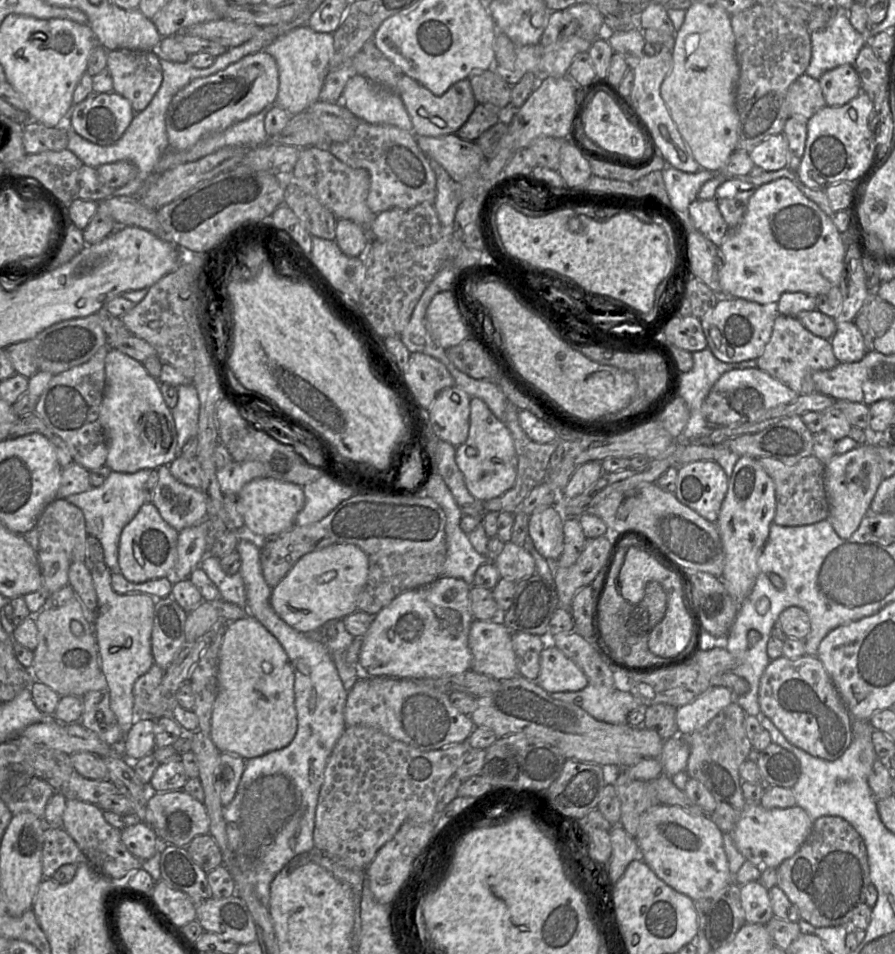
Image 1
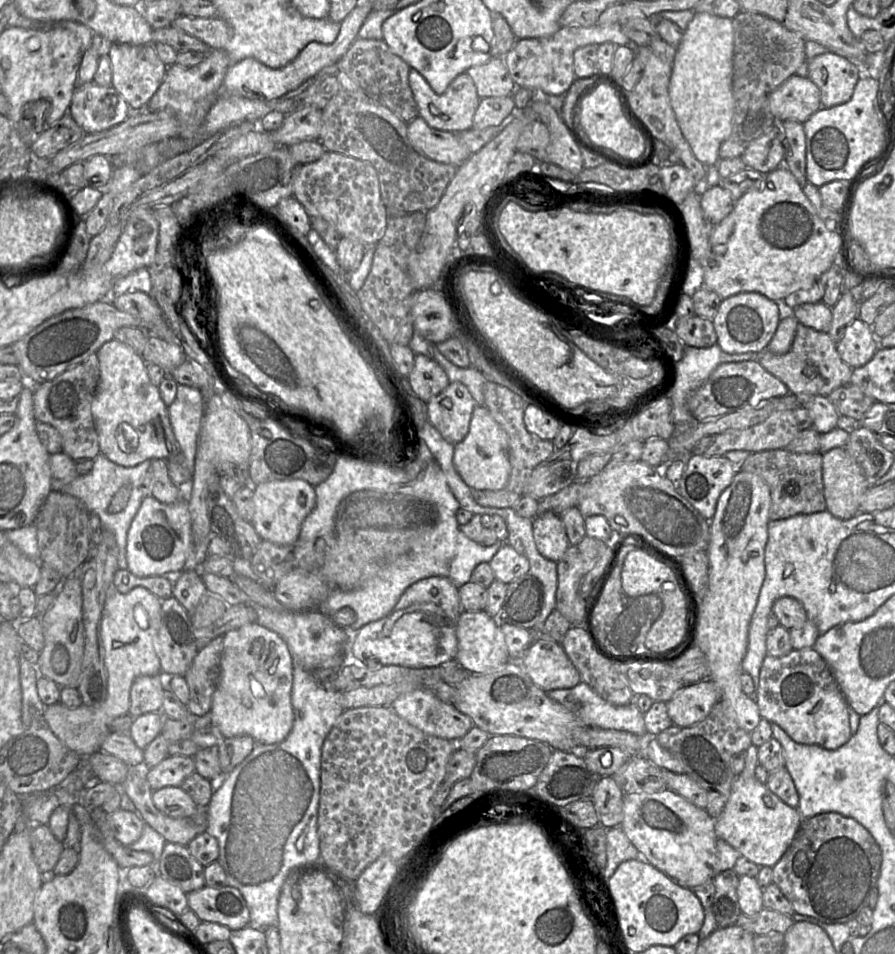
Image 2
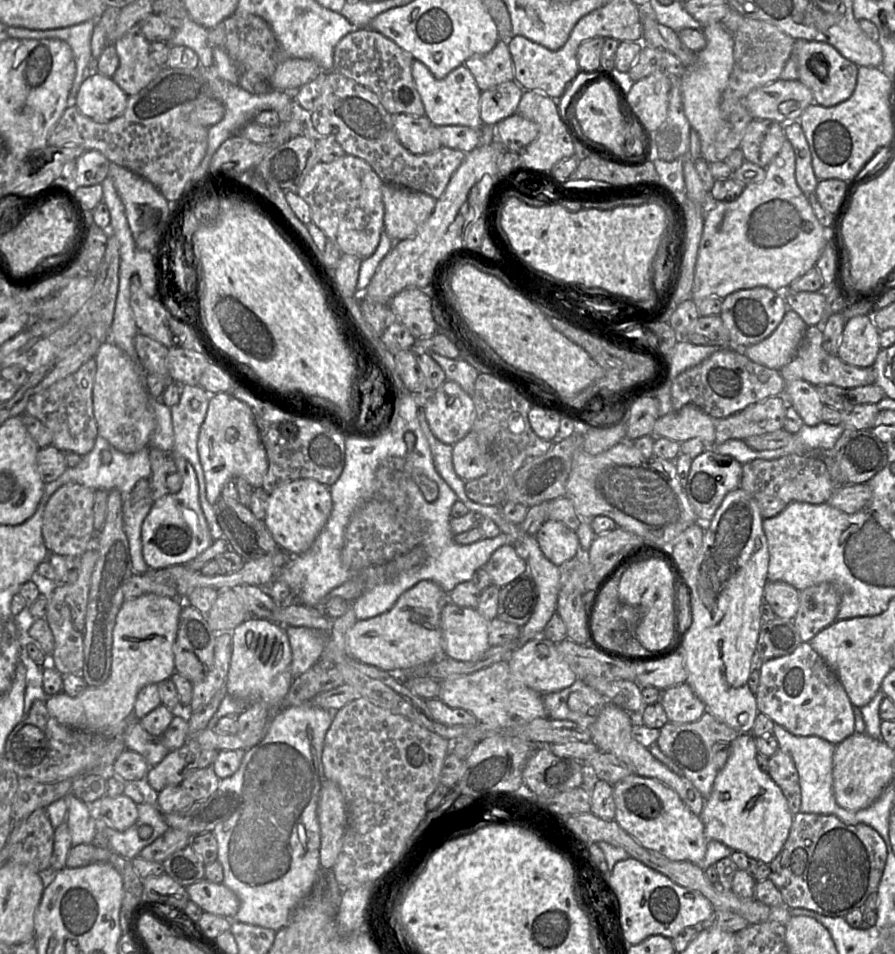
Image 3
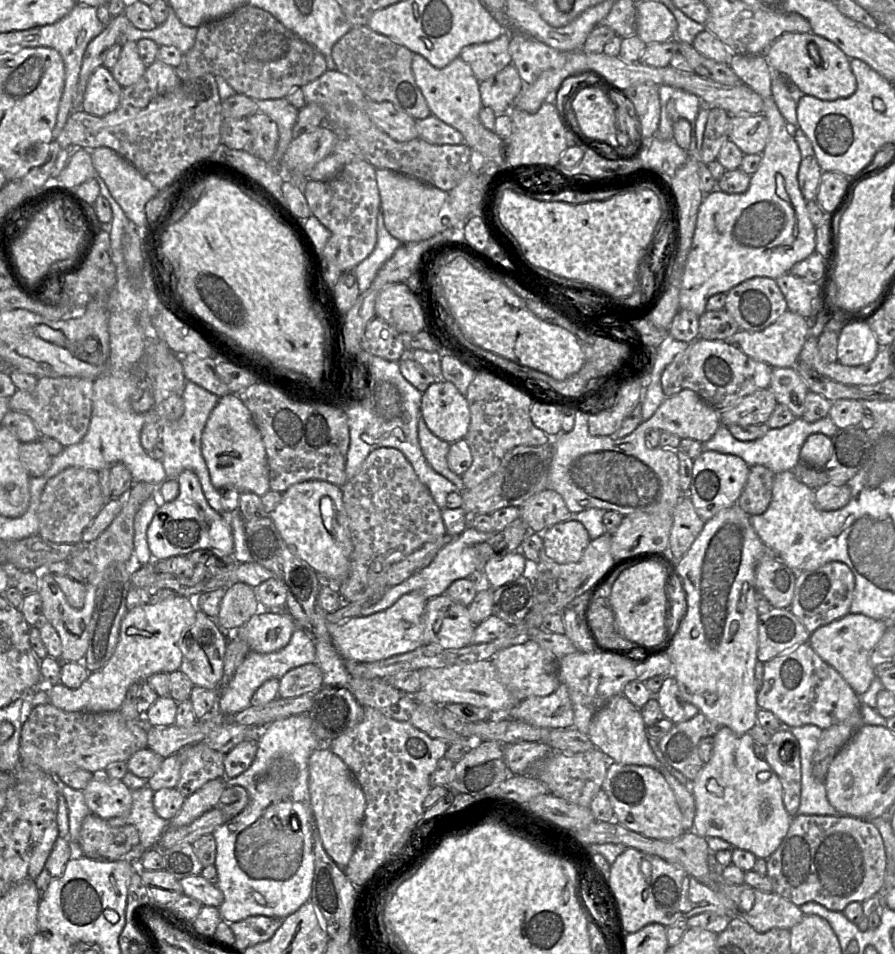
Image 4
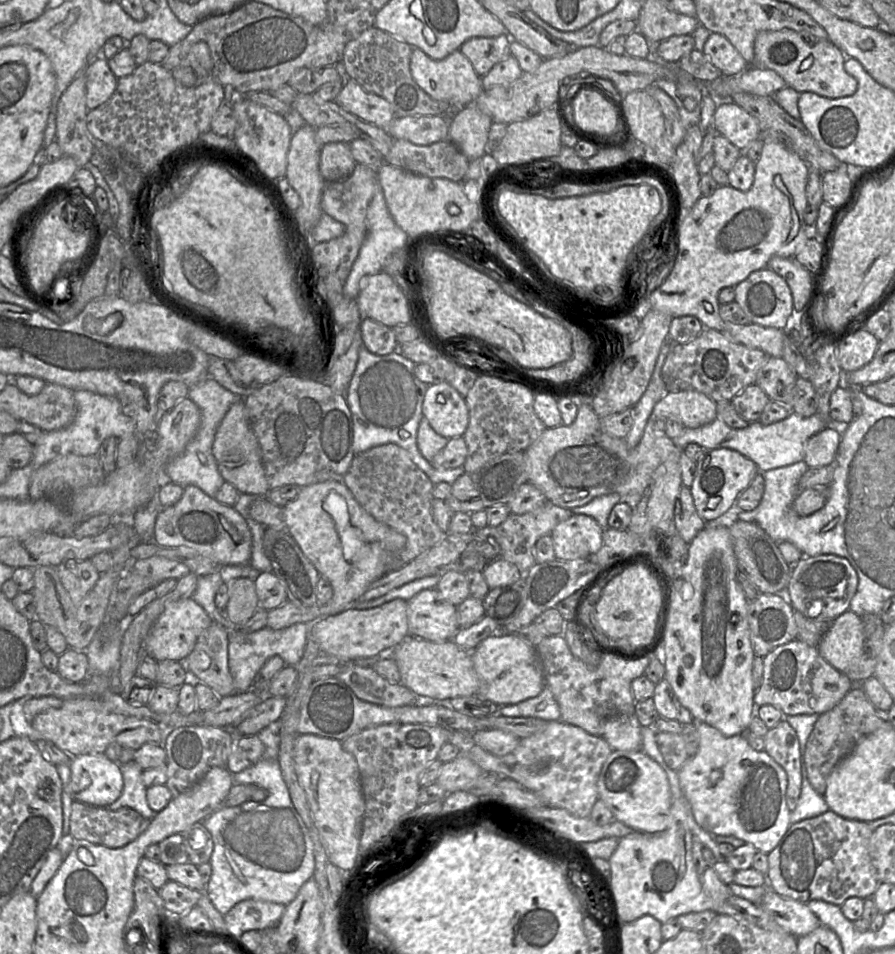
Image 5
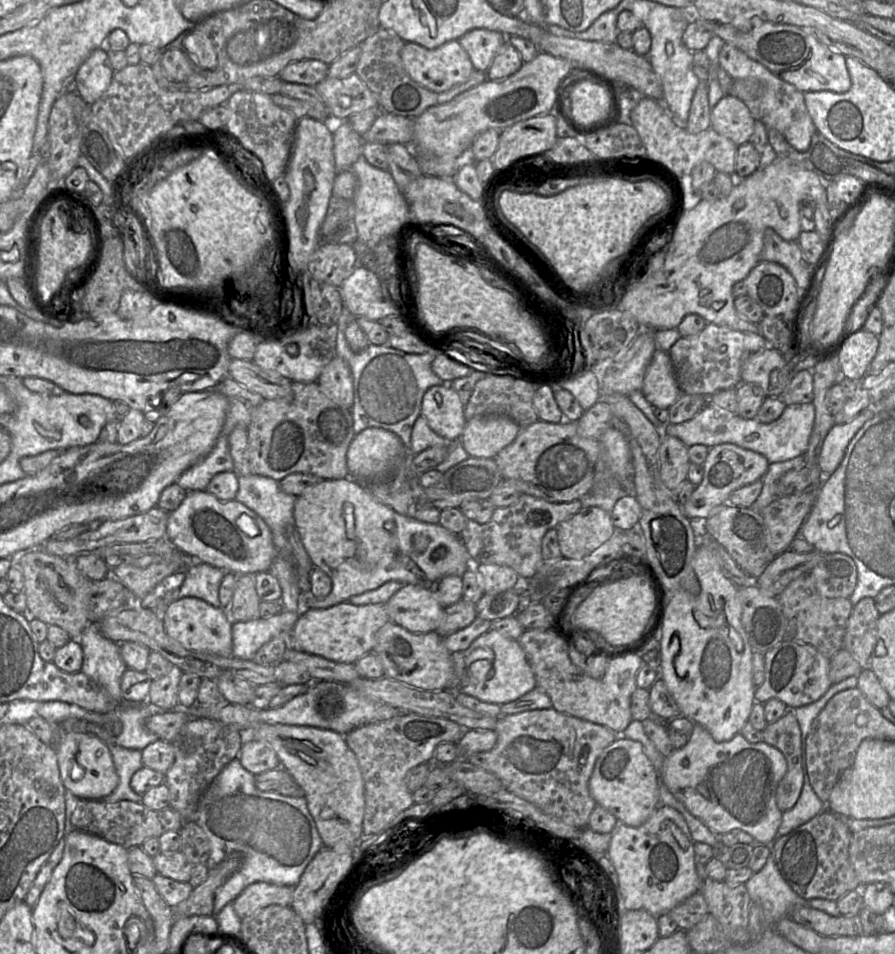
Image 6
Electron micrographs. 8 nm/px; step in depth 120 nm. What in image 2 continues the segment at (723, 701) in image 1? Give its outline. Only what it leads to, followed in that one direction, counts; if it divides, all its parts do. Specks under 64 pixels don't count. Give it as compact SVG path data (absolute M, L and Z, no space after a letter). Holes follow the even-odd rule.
M706 679L682 687L665 703L674 725L690 727L704 720L720 700L720 689L711 679Z

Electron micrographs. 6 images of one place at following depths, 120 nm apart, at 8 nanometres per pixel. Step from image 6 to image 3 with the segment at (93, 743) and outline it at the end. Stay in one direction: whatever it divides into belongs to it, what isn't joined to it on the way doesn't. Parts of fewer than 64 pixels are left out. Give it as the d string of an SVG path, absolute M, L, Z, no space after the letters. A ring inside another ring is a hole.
M125 794L117 797L105 795L88 805L100 826L117 831L125 831L138 817L137 804Z

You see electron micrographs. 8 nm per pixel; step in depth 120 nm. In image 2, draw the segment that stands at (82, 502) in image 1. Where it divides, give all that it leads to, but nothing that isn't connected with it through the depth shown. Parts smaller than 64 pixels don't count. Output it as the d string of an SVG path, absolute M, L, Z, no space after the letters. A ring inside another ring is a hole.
M103 454L93 459L93 468L86 475L78 475L72 482L61 488L61 492L78 498L84 503L89 513L96 514L102 528L114 533L118 547L118 566L127 569L126 544L127 533L137 514L143 495L141 484L152 460L146 460L134 467L123 467L111 462Z

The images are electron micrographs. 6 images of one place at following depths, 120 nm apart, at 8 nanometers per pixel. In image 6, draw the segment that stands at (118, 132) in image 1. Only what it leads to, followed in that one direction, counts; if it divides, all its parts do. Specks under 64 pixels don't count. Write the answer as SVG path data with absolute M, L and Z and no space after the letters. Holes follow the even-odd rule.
M105 46L95 49L76 73L76 91L89 105L108 89L114 76Z

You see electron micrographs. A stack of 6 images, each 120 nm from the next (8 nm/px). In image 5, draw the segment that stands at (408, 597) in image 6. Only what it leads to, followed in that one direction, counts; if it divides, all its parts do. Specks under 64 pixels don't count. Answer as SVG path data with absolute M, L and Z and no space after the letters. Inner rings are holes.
M425 589L407 601L411 635L431 642L452 640L460 629L457 606L446 601L435 589Z

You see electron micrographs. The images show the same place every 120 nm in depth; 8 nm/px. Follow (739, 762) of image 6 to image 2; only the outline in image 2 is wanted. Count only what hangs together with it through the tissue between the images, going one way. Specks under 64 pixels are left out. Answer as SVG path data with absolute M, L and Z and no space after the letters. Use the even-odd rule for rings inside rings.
M751 744L745 751L744 769L736 777L722 813L715 819L715 833L718 839L726 841L749 861L759 866L773 867L791 845L802 816L797 808L784 803L766 784L757 780L757 765L758 747Z

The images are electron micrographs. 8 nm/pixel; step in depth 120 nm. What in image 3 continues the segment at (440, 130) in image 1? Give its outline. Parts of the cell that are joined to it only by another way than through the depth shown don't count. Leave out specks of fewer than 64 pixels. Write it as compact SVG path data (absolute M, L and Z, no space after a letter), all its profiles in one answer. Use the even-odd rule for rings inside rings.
M414 59L411 73L424 106L424 116L426 116L434 126L457 125L466 126L472 129L481 129L481 91L478 88L473 75L465 65L458 66L445 78L437 80L425 64Z

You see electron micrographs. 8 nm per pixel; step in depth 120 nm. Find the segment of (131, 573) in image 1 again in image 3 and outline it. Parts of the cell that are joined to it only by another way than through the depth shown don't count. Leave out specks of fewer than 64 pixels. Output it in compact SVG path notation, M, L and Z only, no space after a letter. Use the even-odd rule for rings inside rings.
M178 454L175 464L182 477L181 489L155 500L141 527L142 554L150 569L186 564L214 542L200 507L196 472L190 462Z

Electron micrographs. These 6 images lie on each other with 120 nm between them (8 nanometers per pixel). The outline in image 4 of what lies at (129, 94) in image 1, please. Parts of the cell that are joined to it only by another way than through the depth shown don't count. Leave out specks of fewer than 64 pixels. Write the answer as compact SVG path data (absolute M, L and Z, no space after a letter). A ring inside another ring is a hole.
M123 41L120 57L111 73L118 84L124 88L136 83L144 74L147 66L141 60L137 43Z

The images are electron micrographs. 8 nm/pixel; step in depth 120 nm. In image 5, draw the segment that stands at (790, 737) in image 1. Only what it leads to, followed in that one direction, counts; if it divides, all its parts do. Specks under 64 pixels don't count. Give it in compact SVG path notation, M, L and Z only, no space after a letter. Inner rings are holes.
M797 639L774 648L763 657L763 661L763 680L760 688L755 692L754 703L756 706L772 705L785 715L823 714L835 707L853 688L853 682L831 666L820 655L817 647Z

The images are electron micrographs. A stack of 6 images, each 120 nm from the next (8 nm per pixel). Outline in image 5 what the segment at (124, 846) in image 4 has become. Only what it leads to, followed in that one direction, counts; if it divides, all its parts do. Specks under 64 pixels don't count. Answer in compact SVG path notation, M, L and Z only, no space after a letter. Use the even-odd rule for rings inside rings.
M76 800L71 809L70 835L74 840L86 840L108 848L121 848L134 841L149 827L150 823L150 819L130 807L113 811L108 807L93 806Z

